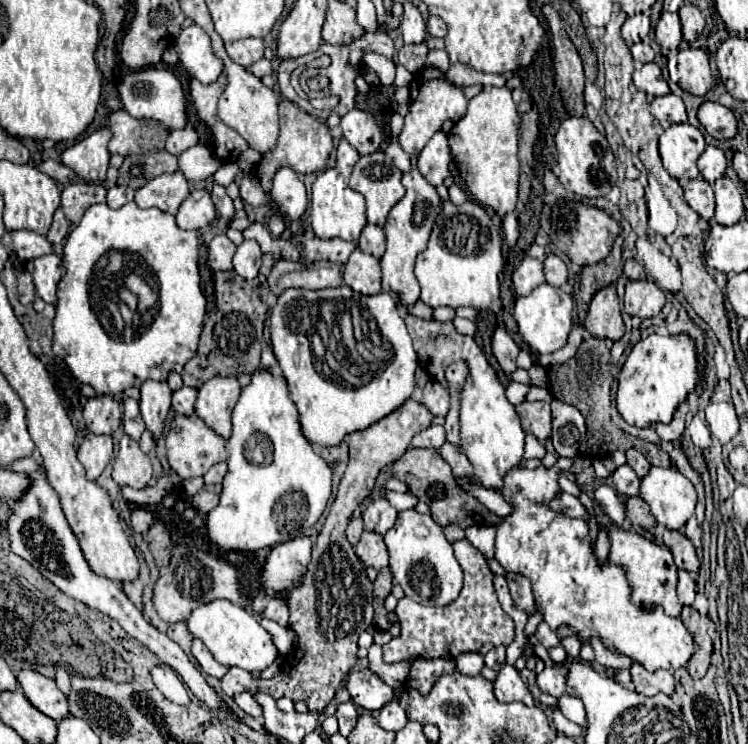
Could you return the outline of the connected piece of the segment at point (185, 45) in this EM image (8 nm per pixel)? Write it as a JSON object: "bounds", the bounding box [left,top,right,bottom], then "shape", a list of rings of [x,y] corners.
{"bounds":[173,24,223,84],"shape":[[[197,24],[183,28],[179,38],[173,42],[185,70],[201,84],[213,84],[223,72],[223,60],[215,56],[211,38]]]}

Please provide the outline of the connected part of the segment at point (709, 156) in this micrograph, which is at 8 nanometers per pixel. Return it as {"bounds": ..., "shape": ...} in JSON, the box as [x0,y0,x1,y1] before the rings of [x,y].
{"bounds":[697,146,727,182],"shape":[[[707,146],[705,152],[699,156],[697,160],[697,168],[701,172],[701,176],[707,180],[707,182],[715,182],[717,178],[725,176],[725,166],[727,166],[727,160],[725,160],[725,152],[721,148],[715,148],[715,146]]]}

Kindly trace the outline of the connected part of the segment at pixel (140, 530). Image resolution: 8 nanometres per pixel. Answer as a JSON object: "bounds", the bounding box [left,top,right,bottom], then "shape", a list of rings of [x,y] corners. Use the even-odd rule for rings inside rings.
{"bounds":[131,507,153,534],"shape":[[[143,507],[136,508],[131,515],[131,528],[137,534],[145,534],[153,524],[153,516]]]}

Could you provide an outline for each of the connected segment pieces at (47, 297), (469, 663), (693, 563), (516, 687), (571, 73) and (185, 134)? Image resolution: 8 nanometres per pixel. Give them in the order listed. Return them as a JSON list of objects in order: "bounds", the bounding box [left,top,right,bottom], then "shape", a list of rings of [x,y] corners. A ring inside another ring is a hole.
[{"bounds":[33,254,65,306],"shape":[[[49,254],[35,260],[35,270],[33,270],[35,290],[47,304],[57,306],[57,288],[63,274],[65,274],[65,268],[59,256]]]},{"bounds":[455,652,483,676],"shape":[[[465,652],[465,654],[457,656],[455,662],[457,662],[457,670],[467,676],[475,676],[483,668],[483,656],[477,652]]]},{"bounds":[667,530,699,572],"shape":[[[667,530],[667,548],[673,552],[675,556],[675,564],[679,570],[687,570],[687,572],[699,572],[699,560],[695,554],[693,544],[687,540],[687,536],[683,536],[681,532],[673,532]]]},{"bounds":[493,664,533,706],"shape":[[[505,664],[501,668],[501,672],[497,674],[497,680],[493,682],[495,688],[495,696],[499,702],[523,702],[527,706],[533,706],[533,696],[529,692],[529,688],[525,686],[525,682],[521,680],[519,672],[515,670],[515,666]]]},{"bounds":[543,4,585,116],"shape":[[[545,4],[543,6],[543,16],[549,24],[551,36],[553,36],[553,72],[555,72],[555,86],[561,92],[563,104],[571,116],[583,116],[585,114],[585,104],[583,104],[583,66],[581,58],[569,40],[567,32],[563,30],[559,14]]]},{"bounds":[165,126,197,156],"shape":[[[187,126],[183,130],[169,132],[169,136],[165,140],[165,150],[179,156],[183,150],[187,150],[187,148],[191,148],[195,144],[197,144],[197,134],[195,134],[195,130],[191,126]]]}]

